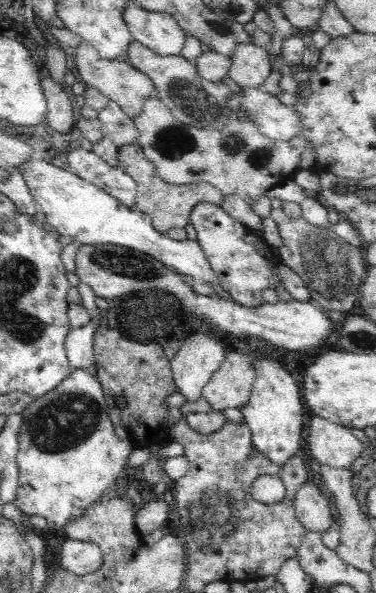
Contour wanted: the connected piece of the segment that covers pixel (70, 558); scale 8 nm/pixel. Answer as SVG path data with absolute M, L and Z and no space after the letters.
M68 538L61 548L60 568L71 574L87 575L103 566L101 548L95 542L83 542Z

